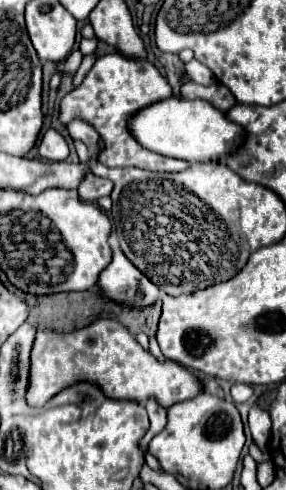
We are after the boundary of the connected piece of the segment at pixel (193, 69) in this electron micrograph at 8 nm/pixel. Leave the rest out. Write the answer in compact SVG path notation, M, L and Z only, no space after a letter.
M196 59L188 61L184 67L186 67L186 73L192 77L194 83L200 83L200 85L212 85L212 83L216 81L216 77L212 75L212 71L210 71L206 65L198 63Z

